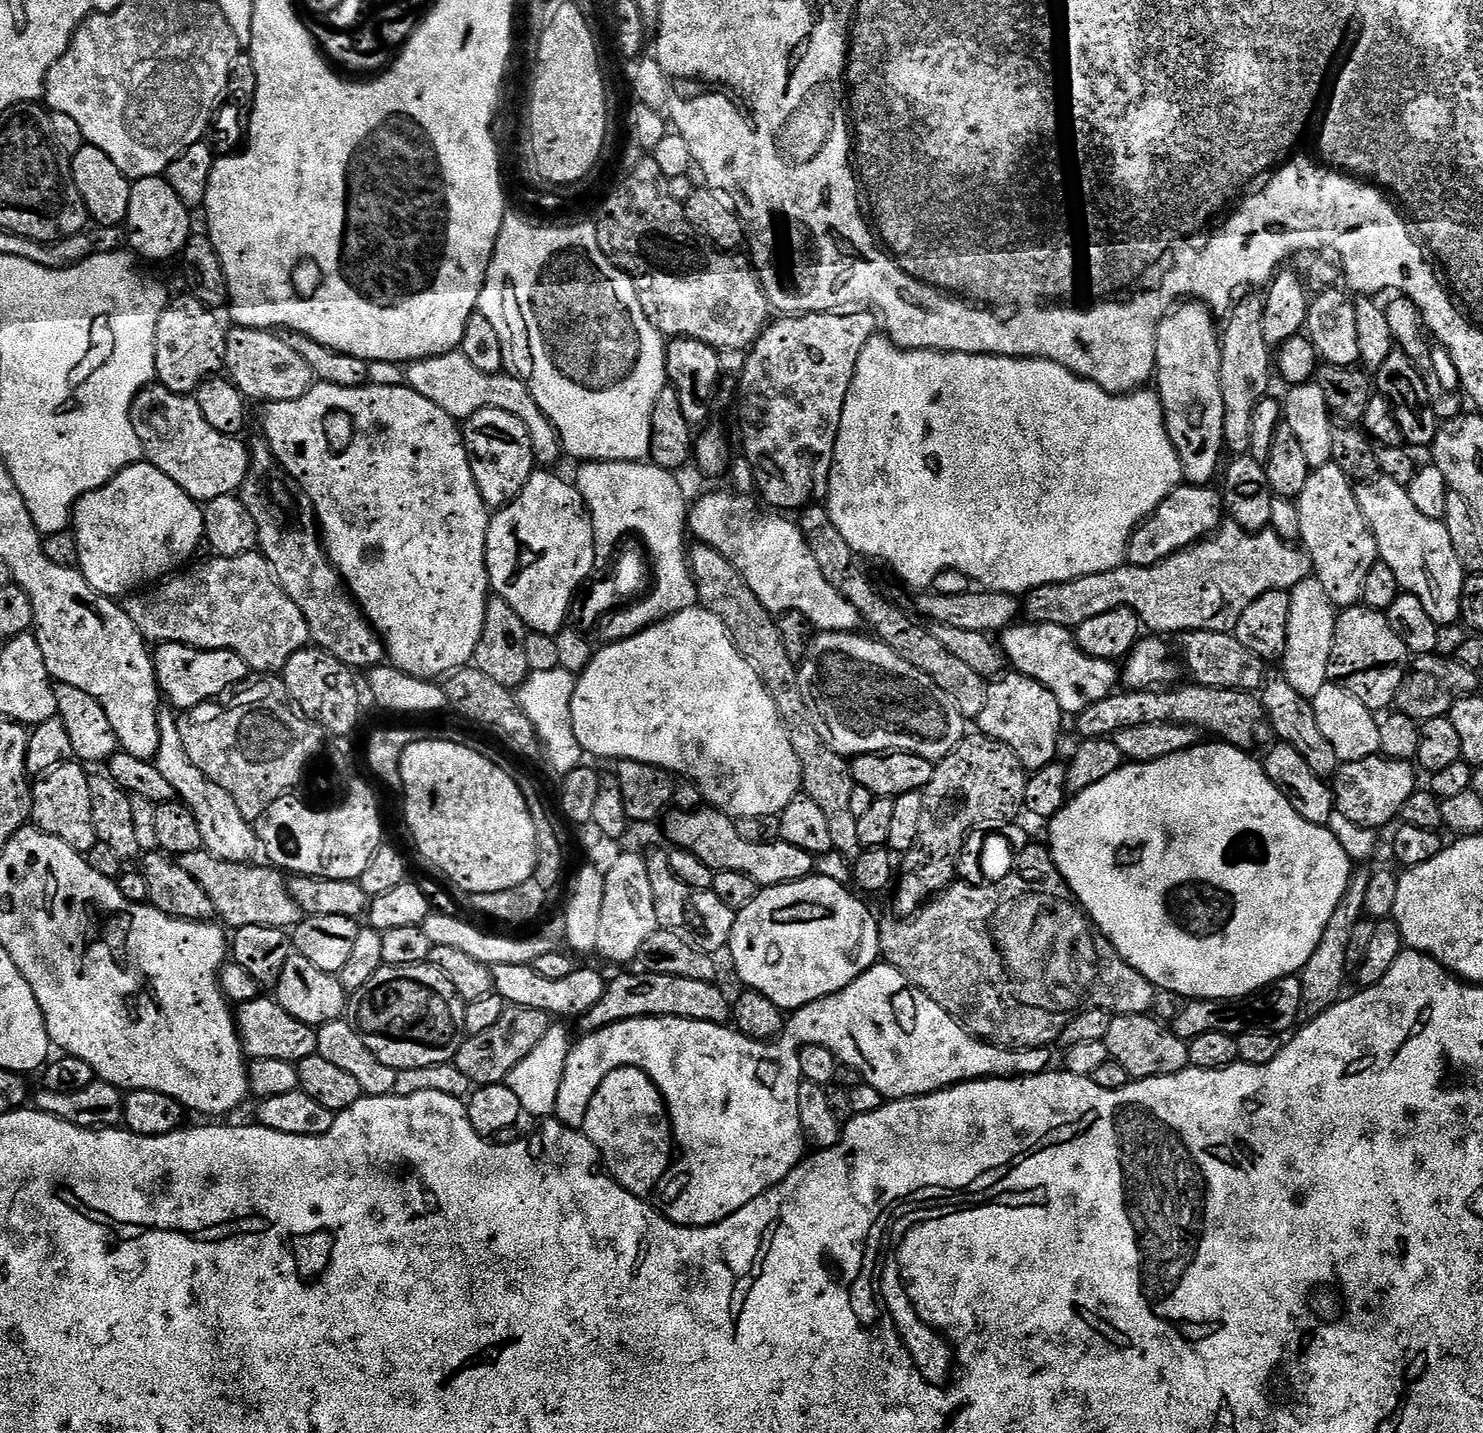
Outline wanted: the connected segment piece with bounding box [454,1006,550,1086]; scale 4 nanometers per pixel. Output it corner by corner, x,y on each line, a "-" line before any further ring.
509,1007
502,1014
502,1018
498,1018
498,1022
490,1026
490,1030
482,1030
482,1034
468,1036
461,1043
456,1052
454,1066
462,1074
466,1074
466,1078
473,1085
505,1083
510,1070
514,1070
514,1066
518,1066
518,1062
522,1062
522,1058
526,1058
526,1054
530,1054
530,1050
534,1050
538,1042
542,1042
549,1027
548,1013
533,1008

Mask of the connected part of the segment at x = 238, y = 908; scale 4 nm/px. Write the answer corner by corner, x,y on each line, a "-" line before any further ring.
207,850
186,854
182,858
182,864
187,868
190,878
194,878
198,882
198,886
202,886
206,890
206,894
210,894
210,898
218,909
219,919
229,929
292,930
302,919
300,908
296,905
292,895
288,893
285,877
271,867
268,867
269,869
255,868
252,862
224,860

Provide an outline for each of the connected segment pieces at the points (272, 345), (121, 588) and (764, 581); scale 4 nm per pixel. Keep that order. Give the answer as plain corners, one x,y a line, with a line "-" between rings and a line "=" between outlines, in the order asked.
236,326
227,333
224,345
227,375
236,385
236,389
249,401
293,400
302,398
302,394
314,387
311,366
295,352
297,349
293,345
282,342
282,338
275,331
=
147,462
128,465
110,482
80,497
71,509
70,524
76,540
78,571
100,598
127,598
145,586
163,581
183,569
205,539
203,507
188,497
169,476
162,474
162,470
=
712,490
705,491
704,495
700,500
695,501
691,505
689,514
687,516
687,531
693,536
696,535
695,539
702,544
708,544
720,555
724,555
736,568
740,571
741,575
744,576
745,582
749,584
750,590
757,595
757,598
761,600
762,606
768,608
773,614
787,614
790,611
800,611
801,614
808,620
809,624
813,629
819,630
820,632
850,632
855,633
856,628
862,624
862,617
859,612
850,601
845,598
841,592
838,591
827,580
826,575
822,574
822,570
819,569
818,560
815,558
814,554
811,552
811,546
809,544
809,537
806,535
805,529
795,524
792,520
787,520
787,515
784,514
773,514
771,511
763,510
764,512
759,512
758,509
752,508
752,504
748,500
743,500
740,496
731,496
728,492
712,492

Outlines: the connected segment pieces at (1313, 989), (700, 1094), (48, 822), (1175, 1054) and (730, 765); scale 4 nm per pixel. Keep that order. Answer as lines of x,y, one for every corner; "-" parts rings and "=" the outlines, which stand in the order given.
1360,870
1353,871
1352,881
1348,884
1348,892
1344,896
1344,901
1330,918
1328,928
1324,931
1320,945
1314,950
1310,962
1306,962
1303,972
1299,973
1304,991
1303,1011
1309,1017
1321,1016
1327,1008
1334,1007
1341,999
1340,991
1344,988
1344,975
1350,969
1350,963
1347,960
1347,947
1354,926
1365,915
1364,903
1366,902
1367,888
1373,881
1374,876
1370,873
1360,872
=
887,962
873,964
841,992
797,1008
785,1021
784,1031
775,1042
754,1040
732,1026
670,1016
622,1020
597,1032
581,1035
579,1039
573,1048
571,1045
564,1058
555,1119
565,1129
583,1129
586,1110
606,1074
629,1066
639,1066
648,1073
668,1105
672,1139
678,1149
674,1175
663,1189
662,1212
681,1228
709,1228
730,1218
742,1210
742,1206
754,1202
754,1198
766,1195
771,1188
777,1188
801,1163
806,1149
798,1118
798,1090
802,1083
801,1048
819,1046
827,1049
839,1063
856,1068
862,1074
865,1085
881,1092
883,1099
888,1102
929,1096
932,1092
940,1092
969,1080
1036,1076
1053,1067
1051,1047
1001,1048
999,1044
978,1042
977,1037
941,1004
930,999
921,988
=
65,762
60,767
52,769
43,778
37,779
40,781
35,781
32,784
32,814
30,820
40,831
66,842
74,851
88,854
98,843
98,837
96,835
96,824
92,821
92,795
88,785
90,776
83,770
85,771
79,763
=
1147,1013
1115,1015
1105,1036
1109,1057
1126,1067
1131,1079
1173,1076
1189,1067
1187,1043
1177,1038
1167,1025
1162,1026
1152,1018
=
701,606
684,609
674,613
668,619
643,628
641,632
622,642
604,644
601,649
601,652
599,649
593,655
586,670
579,673
572,702
574,737
589,757
590,755
601,756
604,760
612,760
611,762
633,760
643,764
653,764
655,768
662,768
665,772
675,774
677,777
679,777
678,775
685,776
686,779
693,780
700,787
700,792
708,799
705,801
709,805
736,818
741,818
740,816
779,817
780,813
786,810
786,806
790,806
790,802
801,795
800,759
792,745
789,729
776,709
774,697
768,692
767,686
760,679
753,664
736,648
728,628
720,620
718,614

